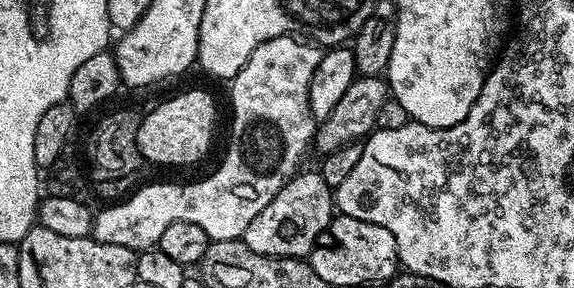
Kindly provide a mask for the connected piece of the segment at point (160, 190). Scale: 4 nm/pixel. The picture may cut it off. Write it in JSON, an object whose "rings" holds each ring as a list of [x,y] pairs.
{"rings":[[[287,33],[278,38],[267,40],[263,44],[259,44],[255,48],[255,52],[251,52],[247,64],[243,64],[241,71],[232,78],[233,131],[229,134],[229,151],[226,152],[225,159],[221,162],[221,167],[210,178],[205,178],[202,182],[189,182],[186,186],[176,186],[173,182],[157,182],[154,186],[145,186],[142,190],[135,191],[126,202],[117,202],[114,206],[105,206],[102,210],[98,209],[93,216],[92,237],[103,244],[119,244],[123,248],[131,248],[140,252],[156,247],[159,236],[163,236],[163,231],[175,220],[187,220],[187,224],[199,224],[199,228],[203,228],[203,232],[207,232],[209,239],[214,242],[241,238],[247,232],[247,224],[251,224],[251,220],[255,220],[255,216],[259,216],[259,212],[263,212],[263,208],[267,208],[267,204],[271,204],[271,200],[275,200],[275,196],[289,183],[290,178],[302,169],[301,157],[308,150],[311,150],[313,146],[315,119],[309,107],[309,85],[311,84],[311,76],[315,76],[315,68],[319,68],[319,60],[321,59],[323,50],[322,47],[314,44],[312,41],[304,40],[305,42],[300,42],[299,39],[293,37],[292,33]]]}

